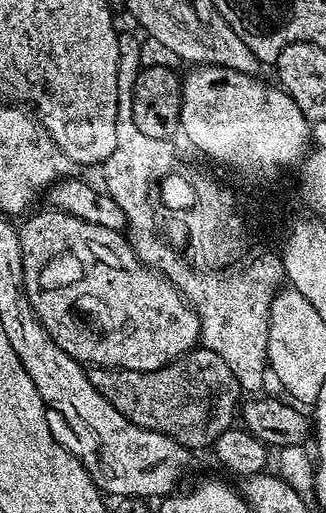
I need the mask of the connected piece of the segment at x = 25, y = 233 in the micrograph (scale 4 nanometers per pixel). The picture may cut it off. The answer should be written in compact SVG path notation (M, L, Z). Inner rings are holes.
M52 209L44 210L38 215L30 214L24 220L26 223L22 222L19 227L21 248L23 249L23 281L27 297L35 309L43 329L47 329L51 341L55 341L55 345L59 345L59 349L63 349L63 353L67 353L76 363L89 367L118 367L119 369L135 369L136 371L154 371L171 361L175 361L180 355L186 355L187 352L198 346L201 326L197 324L197 314L193 312L193 308L185 302L181 292L171 286L158 271L143 265L143 261L139 261L139 257L135 257L128 238L121 231L112 231L103 225L91 225L91 221L71 217L71 213Z

